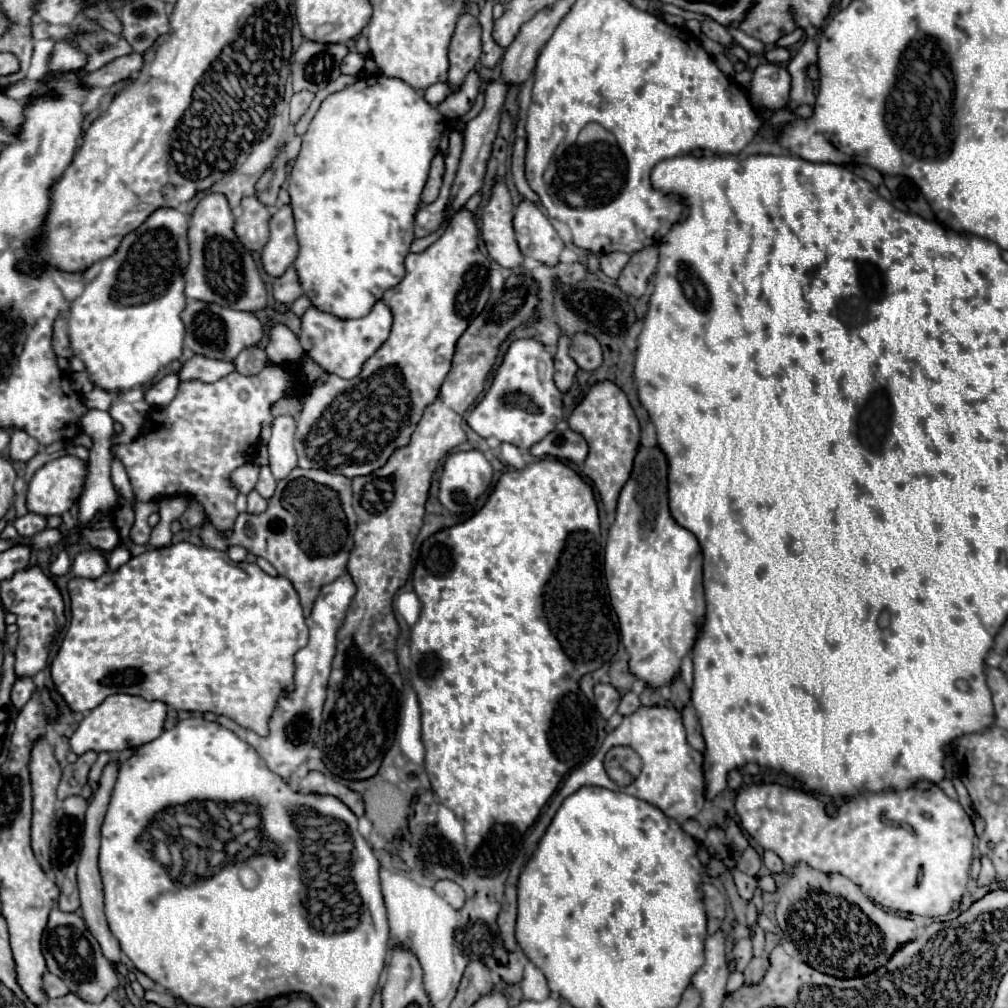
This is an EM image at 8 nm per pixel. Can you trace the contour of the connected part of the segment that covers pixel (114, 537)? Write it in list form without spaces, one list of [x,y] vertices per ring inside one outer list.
[[[83,528],[81,538],[83,542],[89,542],[93,548],[99,548],[105,552],[111,552],[119,544],[119,534],[115,528],[101,528],[101,530]]]

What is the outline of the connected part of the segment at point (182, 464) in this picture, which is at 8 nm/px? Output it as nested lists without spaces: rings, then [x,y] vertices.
[[[267,364],[255,376],[243,376],[239,372],[231,372],[229,376],[213,384],[205,384],[199,380],[181,382],[177,396],[169,406],[155,408],[149,412],[145,428],[135,442],[117,444],[111,448],[111,454],[119,458],[121,464],[125,466],[137,500],[153,502],[153,500],[161,500],[163,496],[187,494],[201,504],[205,518],[217,528],[217,532],[221,532],[223,536],[231,536],[235,518],[239,516],[239,512],[235,510],[235,498],[239,496],[239,490],[231,482],[231,472],[243,466],[255,454],[255,446],[261,440],[263,424],[269,426],[273,424],[271,406],[277,400],[299,392],[297,386],[301,386],[301,382],[297,372],[293,370],[295,370],[293,366]]]

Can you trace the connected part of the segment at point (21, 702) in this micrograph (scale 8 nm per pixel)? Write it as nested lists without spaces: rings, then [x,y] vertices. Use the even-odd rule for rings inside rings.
[[[29,676],[17,678],[17,682],[13,684],[13,690],[11,690],[11,702],[15,704],[15,708],[21,710],[21,708],[31,700],[33,690],[35,690],[33,678],[29,678]]]

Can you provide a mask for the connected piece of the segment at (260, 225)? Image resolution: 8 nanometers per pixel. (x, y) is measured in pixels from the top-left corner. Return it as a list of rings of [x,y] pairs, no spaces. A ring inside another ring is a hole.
[[[255,196],[251,198],[245,198],[241,202],[241,210],[243,214],[235,220],[235,234],[239,238],[239,242],[255,252],[259,248],[265,246],[267,238],[269,238],[269,218],[271,214],[263,214],[263,212],[269,212]]]

